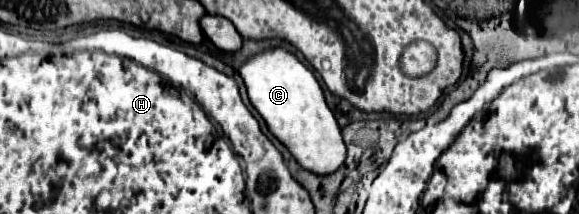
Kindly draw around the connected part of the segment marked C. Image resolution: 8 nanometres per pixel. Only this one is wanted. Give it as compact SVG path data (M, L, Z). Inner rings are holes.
M284 47L262 49L240 65L240 77L244 79L254 109L304 169L318 175L328 175L344 163L346 145L342 141L340 125L326 105L322 87L314 73L306 69L294 53Z

